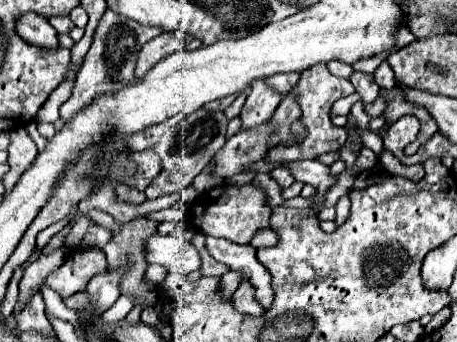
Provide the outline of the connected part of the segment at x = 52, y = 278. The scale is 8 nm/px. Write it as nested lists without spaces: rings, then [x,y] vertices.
[[[74,249],[68,253],[64,265],[44,279],[44,285],[54,289],[62,299],[86,289],[94,275],[104,273],[106,257],[100,249]]]

